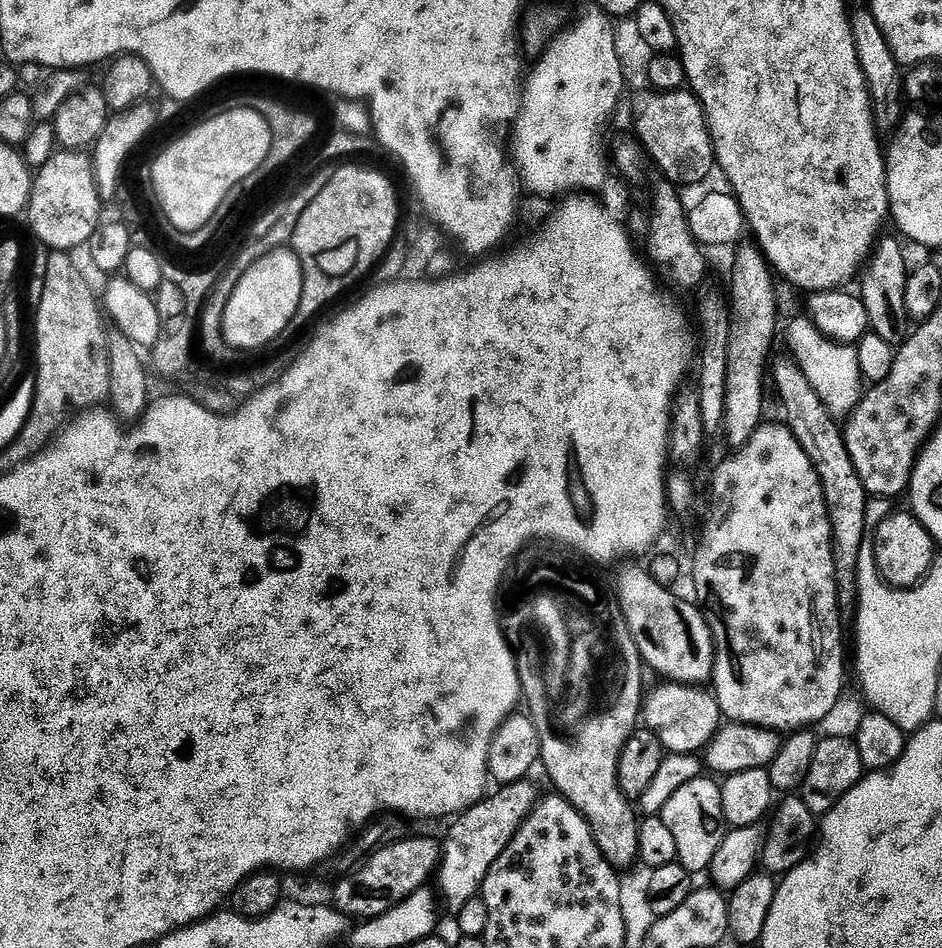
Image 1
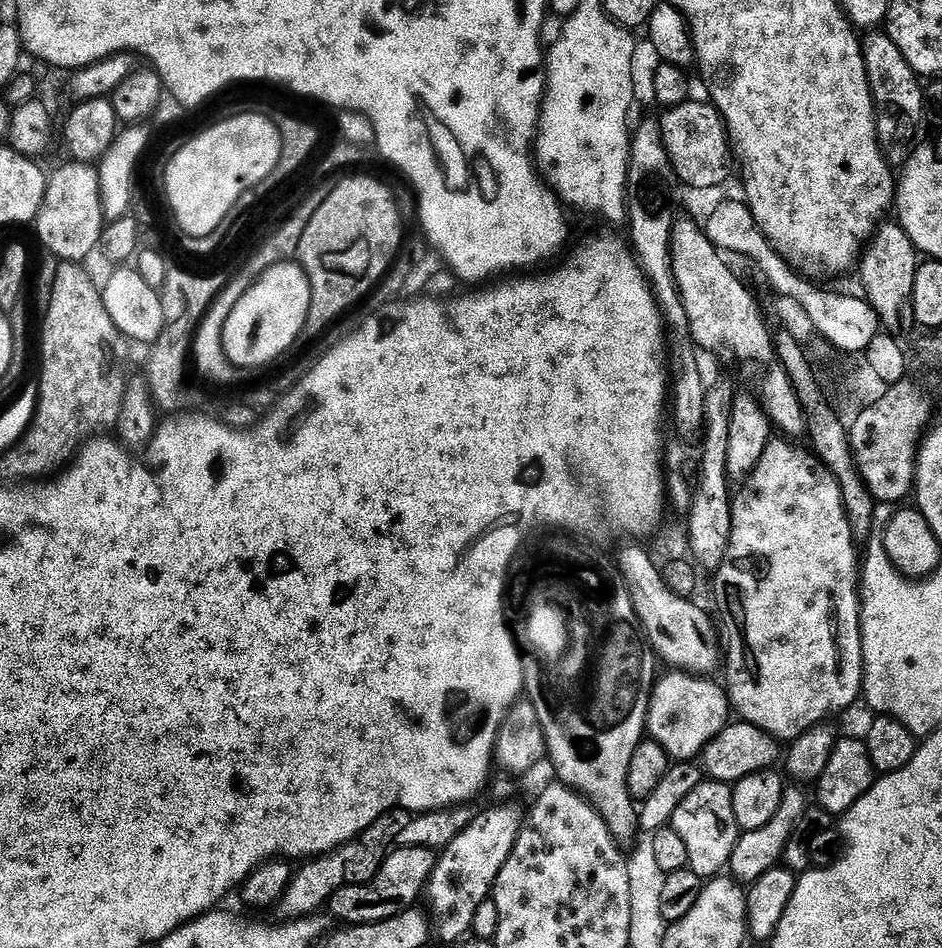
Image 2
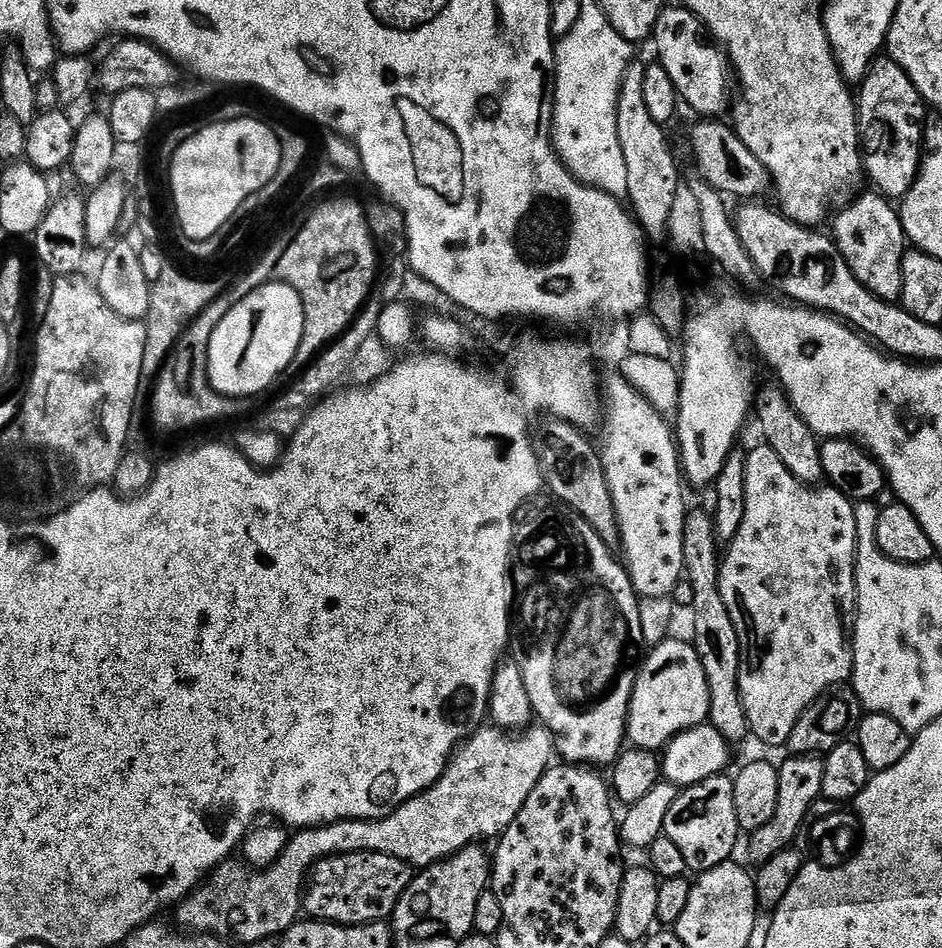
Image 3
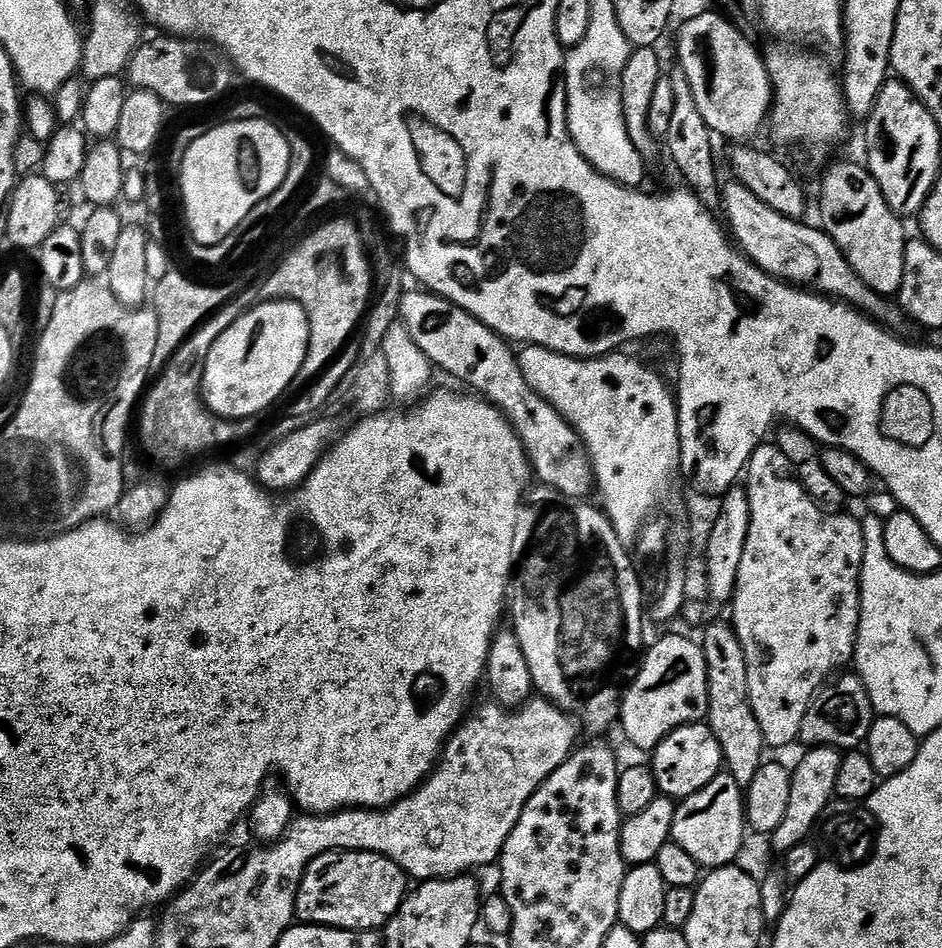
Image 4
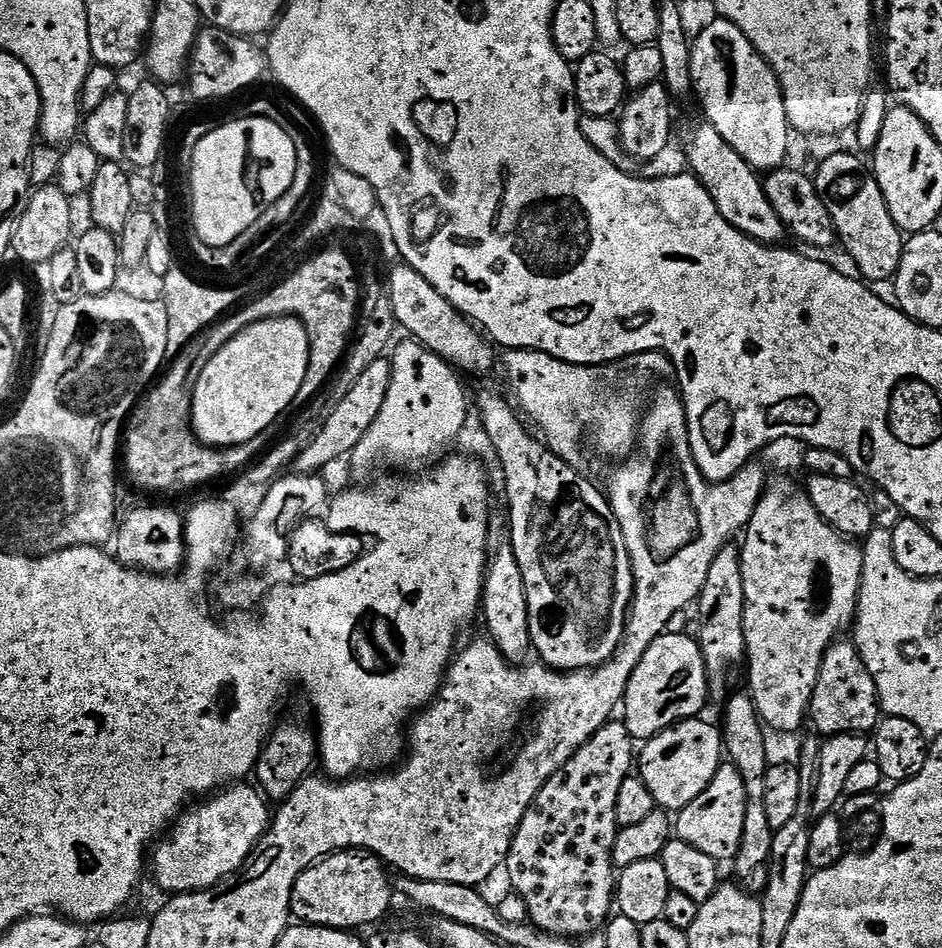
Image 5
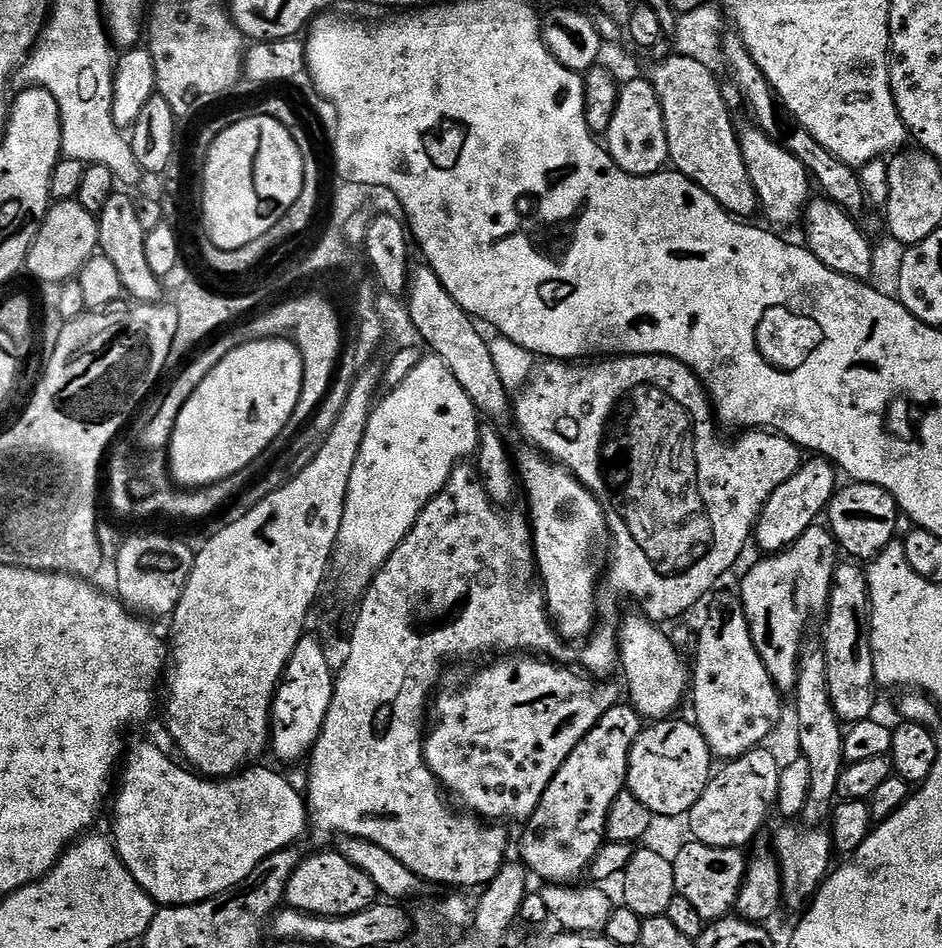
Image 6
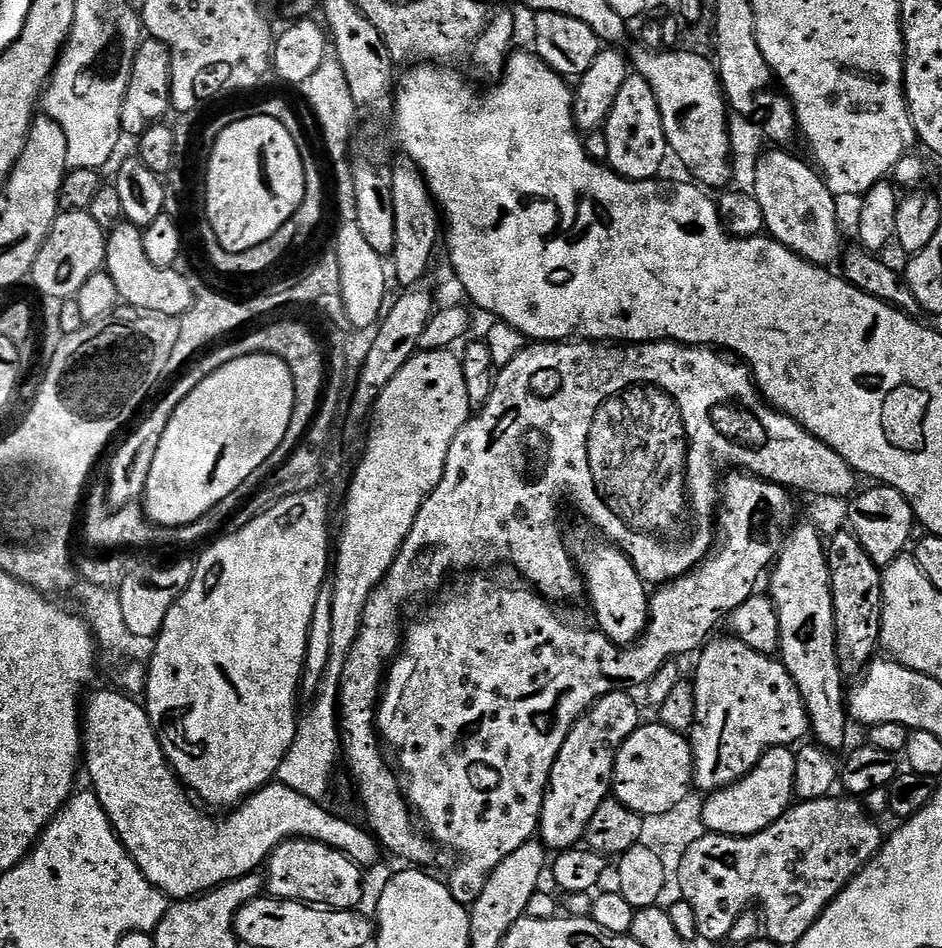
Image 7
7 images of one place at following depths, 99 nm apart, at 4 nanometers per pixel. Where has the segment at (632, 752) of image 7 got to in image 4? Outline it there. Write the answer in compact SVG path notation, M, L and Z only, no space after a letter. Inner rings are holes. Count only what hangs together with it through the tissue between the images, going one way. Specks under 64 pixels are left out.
M704 722L687 724L685 728L674 730L650 756L650 767L656 775L656 787L669 798L693 796L714 777L721 775L723 763L724 755L718 746L718 738L714 738Z

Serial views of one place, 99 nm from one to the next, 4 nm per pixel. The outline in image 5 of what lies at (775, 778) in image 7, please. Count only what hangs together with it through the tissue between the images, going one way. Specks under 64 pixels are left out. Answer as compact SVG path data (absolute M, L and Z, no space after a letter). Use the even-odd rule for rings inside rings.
M730 762L721 763L714 774L710 786L694 798L685 808L681 808L674 820L674 832L681 840L685 840L694 850L702 850L702 854L710 854L717 862L735 861L736 851L742 842L742 828L746 822L746 786L740 771Z

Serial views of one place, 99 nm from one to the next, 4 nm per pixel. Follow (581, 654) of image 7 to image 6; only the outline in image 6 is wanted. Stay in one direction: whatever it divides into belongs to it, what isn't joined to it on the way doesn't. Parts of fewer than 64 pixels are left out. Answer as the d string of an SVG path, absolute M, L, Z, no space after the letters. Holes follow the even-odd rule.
M508 654L503 658L493 660L496 660L493 664L488 664L485 668L478 669L477 672L469 678L468 685L466 685L465 688L442 689L443 687L441 687L439 691L435 693L434 703L430 708L430 727L427 729L424 738L424 760L430 766L433 774L436 775L437 781L439 781L453 797L456 795L457 798L465 804L463 807L467 809L469 813L475 814L477 817L483 818L488 822L508 822L504 820L513 820L517 826L523 826L527 824L528 819L534 814L534 810L538 806L538 802L542 798L546 786L550 786L550 782L554 778L554 774L558 774L562 762L566 762L566 758L570 758L574 746L578 746L578 742L582 742L582 738L587 732L604 717L606 710L610 710L614 705L621 703L622 688L621 685L619 688L616 684L597 682L587 675L584 675L585 677L579 676L578 673L571 672L568 668L559 668L556 662L553 662L551 659L537 658L532 654Z

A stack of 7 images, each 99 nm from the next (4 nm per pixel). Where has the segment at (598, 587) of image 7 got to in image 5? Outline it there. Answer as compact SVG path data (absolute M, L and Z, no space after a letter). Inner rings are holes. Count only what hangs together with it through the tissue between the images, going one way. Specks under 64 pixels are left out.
M666 631L653 640L651 646L642 654L638 666L628 683L628 689L622 701L622 723L628 727L628 734L636 742L653 740L660 732L681 724L684 720L694 720L701 715L704 703L708 700L708 668L704 664L704 655L699 640L691 640L679 631Z

